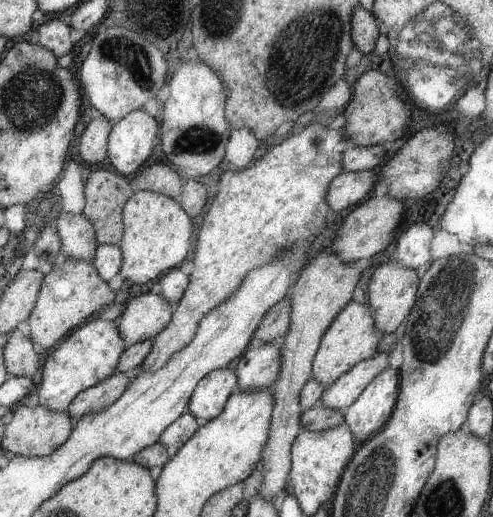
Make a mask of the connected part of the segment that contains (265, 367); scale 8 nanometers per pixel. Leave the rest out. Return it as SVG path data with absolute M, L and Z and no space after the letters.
M282 340L249 346L236 364L240 389L249 391L272 387L281 374L282 347Z

